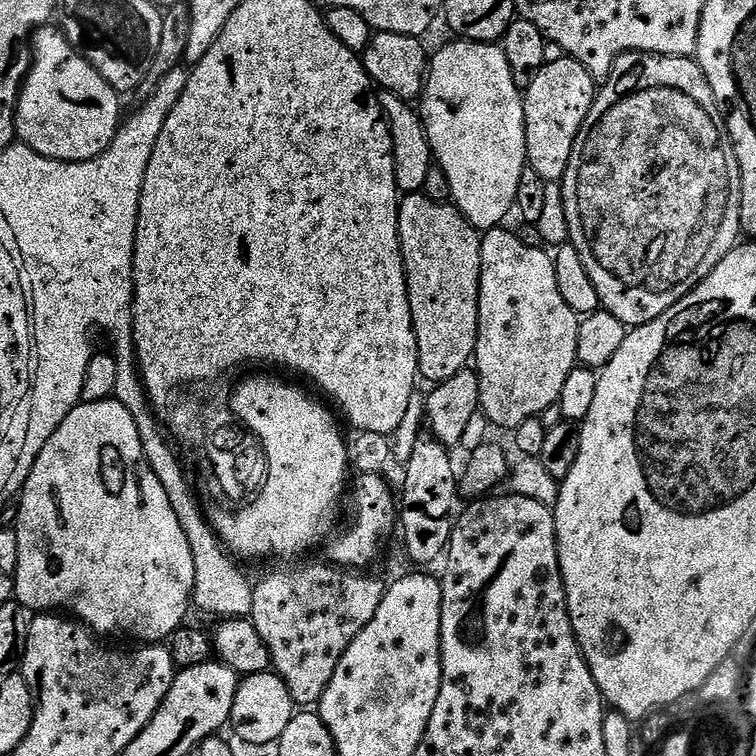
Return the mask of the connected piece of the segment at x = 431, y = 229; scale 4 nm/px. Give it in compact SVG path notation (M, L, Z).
M408 194L400 201L398 214L398 234L400 235L400 253L404 256L404 273L408 279L408 301L412 315L412 329L418 342L418 362L420 376L432 380L433 385L441 384L446 378L454 378L462 369L473 363L476 354L476 339L478 338L478 318L480 317L480 271L482 270L481 233L463 216L451 203L439 204L423 194Z

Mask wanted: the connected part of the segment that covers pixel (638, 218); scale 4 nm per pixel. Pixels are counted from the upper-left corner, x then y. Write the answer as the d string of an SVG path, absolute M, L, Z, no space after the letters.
M627 52L618 57L612 72L596 93L590 114L586 114L586 122L582 122L582 130L572 147L570 166L564 175L562 187L568 239L578 250L582 266L586 266L586 274L590 274L590 282L594 282L594 290L598 290L601 309L614 314L614 318L629 326L648 324L666 310L670 310L670 306L674 306L686 294L693 292L710 275L714 266L718 266L718 262L722 262L722 258L726 258L726 254L730 254L733 248L737 247L742 236L740 167L732 140L728 137L728 121L716 105L710 82L706 82L699 64L687 56L655 56L649 52Z

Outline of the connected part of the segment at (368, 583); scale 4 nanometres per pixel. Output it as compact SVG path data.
M328 562L323 563L268 572L254 584L250 615L252 625L270 650L271 671L280 676L282 682L286 682L286 690L290 690L293 705L296 706L319 705L322 694L326 694L330 680L334 678L334 670L338 670L338 662L342 662L342 656L346 650L350 650L350 642L354 642L354 638L358 638L358 634L370 626L370 618L378 614L378 606L382 606L386 591L385 581L368 576L372 574L367 571L345 570Z

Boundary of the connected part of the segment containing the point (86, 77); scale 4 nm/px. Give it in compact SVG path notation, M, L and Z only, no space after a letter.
M45 26L36 29L30 47L32 69L24 79L16 107L16 134L19 143L46 158L71 164L89 160L105 152L114 142L116 131L122 123L121 93L115 92L106 82L106 78L102 78L102 74L98 74L98 70L94 70L94 66L90 66L90 62L86 62L86 58L78 54L74 46L70 46L59 27Z

